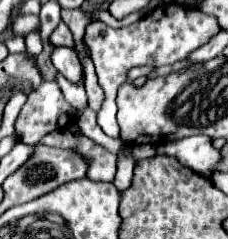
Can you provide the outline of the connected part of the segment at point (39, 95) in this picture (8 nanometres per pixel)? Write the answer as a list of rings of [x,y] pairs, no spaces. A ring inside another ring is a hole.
[[[42,82],[40,88],[28,94],[16,118],[16,136],[24,144],[36,144],[52,130],[64,128],[74,118],[74,108],[64,100],[56,82]]]

